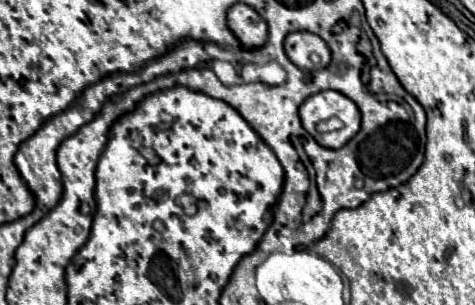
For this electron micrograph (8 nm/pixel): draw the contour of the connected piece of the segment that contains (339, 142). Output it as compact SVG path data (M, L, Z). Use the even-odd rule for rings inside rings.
M319 91L307 97L299 107L299 117L305 131L327 149L341 149L361 127L361 113L357 105L339 91ZM329 117L339 117L345 127L333 133L317 133L315 125Z

